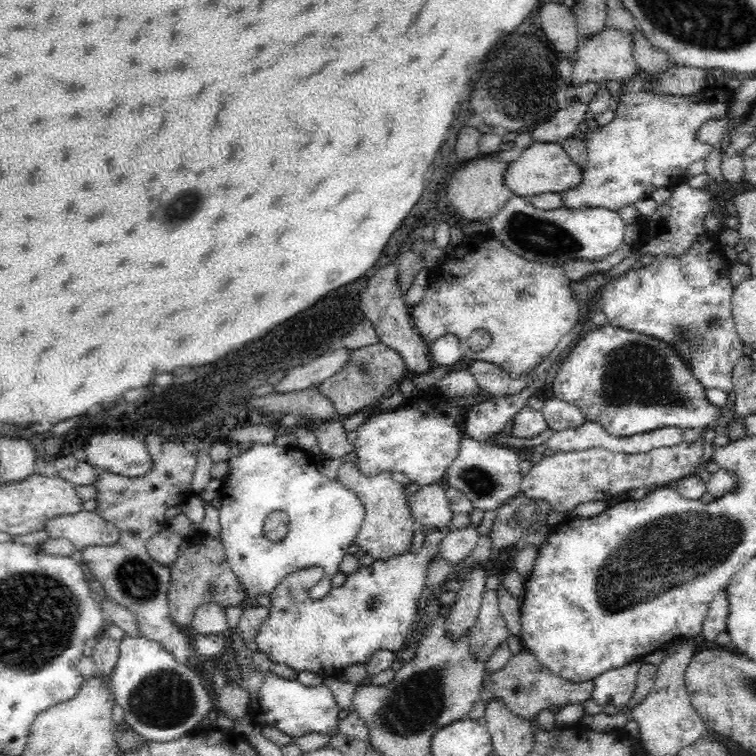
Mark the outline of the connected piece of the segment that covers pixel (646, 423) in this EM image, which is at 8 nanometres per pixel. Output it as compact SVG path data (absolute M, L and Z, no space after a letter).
M608 322L604 328L590 326L580 338L570 356L560 364L558 374L552 380L552 392L556 400L576 406L586 422L598 422L608 434L618 438L666 426L704 430L720 424L726 426L726 436L734 442L746 436L744 422L730 420L720 414L720 408L708 404L704 396L706 388L694 378L678 350L656 338L614 328Z

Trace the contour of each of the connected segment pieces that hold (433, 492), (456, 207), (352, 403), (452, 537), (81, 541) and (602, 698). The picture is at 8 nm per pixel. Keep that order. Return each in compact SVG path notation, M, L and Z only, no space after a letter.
M438 482L432 486L422 486L412 496L408 494L408 506L418 526L426 530L448 530L454 512L446 496L446 484Z
M492 154L492 156L478 156L452 174L448 186L448 200L450 200L450 212L460 220L460 224L492 220L504 208L508 198L514 196L512 190L508 190L508 186L504 184L504 174L508 166L510 162L502 162L498 154Z
M378 342L372 346L364 346L360 350L354 350L350 360L344 364L344 368L332 374L328 380L324 380L318 388L320 388L320 394L330 398L330 402L334 404L338 418L350 418L354 414L360 414L362 410L382 404L382 400L392 392L390 386L396 382L402 382L408 376L410 372L406 368L404 358L398 352Z
M466 526L462 530L454 530L454 532L446 532L446 538L440 542L440 558L450 562L450 564L458 564L464 558L470 558L472 550L478 546L478 528L476 526Z
M78 512L72 516L50 518L44 526L50 538L70 540L76 550L88 546L116 546L120 542L120 530L116 524L96 512Z
M642 660L630 662L628 666L620 666L620 668L614 668L614 670L608 670L604 674L596 676L592 680L594 682L592 700L604 708L608 704L612 704L612 706L624 710L636 690L640 666L642 666Z

